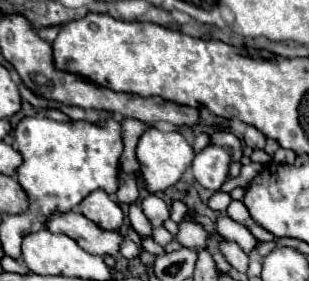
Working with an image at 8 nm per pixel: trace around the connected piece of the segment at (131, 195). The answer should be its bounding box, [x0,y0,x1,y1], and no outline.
[116,171,138,203]

